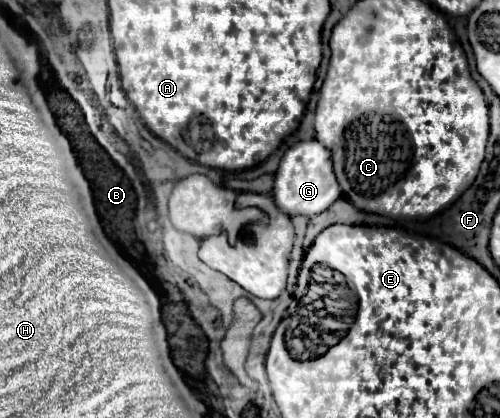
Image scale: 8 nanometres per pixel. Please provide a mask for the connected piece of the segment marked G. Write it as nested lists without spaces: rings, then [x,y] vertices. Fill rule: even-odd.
[[[318,140],[296,142],[280,160],[274,180],[274,202],[288,216],[316,216],[330,208],[340,198],[340,186],[336,182],[330,150],[324,148]]]

